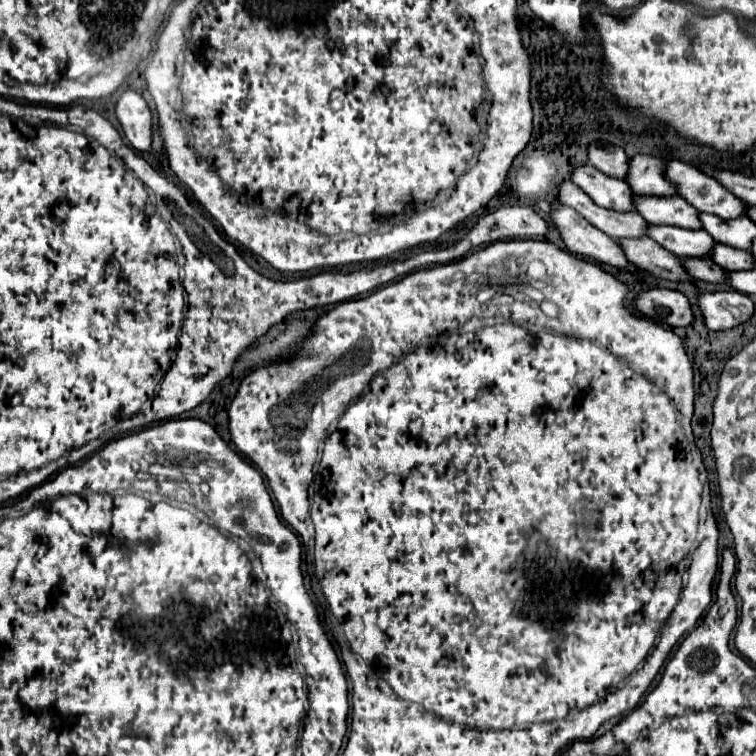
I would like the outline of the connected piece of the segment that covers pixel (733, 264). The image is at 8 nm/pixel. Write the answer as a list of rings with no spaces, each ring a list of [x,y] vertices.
[[[715,244],[715,250],[711,250],[711,260],[725,270],[749,270],[755,266],[747,250],[737,250],[723,244]]]

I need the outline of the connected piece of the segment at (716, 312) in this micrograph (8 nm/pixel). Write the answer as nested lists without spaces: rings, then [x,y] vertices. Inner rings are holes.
[[[735,290],[699,294],[697,304],[709,330],[735,328],[747,322],[753,314],[753,302],[749,300],[749,296]]]

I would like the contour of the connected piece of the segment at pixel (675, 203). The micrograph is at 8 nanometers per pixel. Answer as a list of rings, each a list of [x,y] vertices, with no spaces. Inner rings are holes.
[[[635,194],[635,210],[649,224],[669,224],[689,230],[699,230],[699,212],[679,196],[639,196]]]

